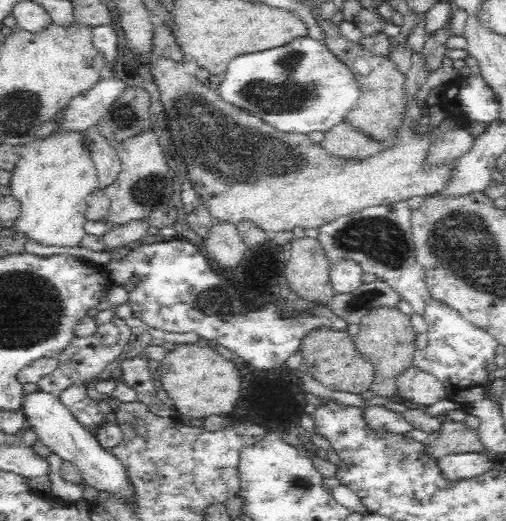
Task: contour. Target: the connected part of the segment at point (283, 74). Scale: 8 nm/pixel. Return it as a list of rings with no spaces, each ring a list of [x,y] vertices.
[[[307,35],[293,37],[284,45],[265,49],[258,53],[246,53],[231,59],[221,75],[218,92],[222,99],[234,107],[258,117],[265,124],[274,126],[284,133],[307,135],[327,132],[343,123],[343,117],[354,105],[359,95],[351,71],[344,67],[326,47],[324,42]]]

